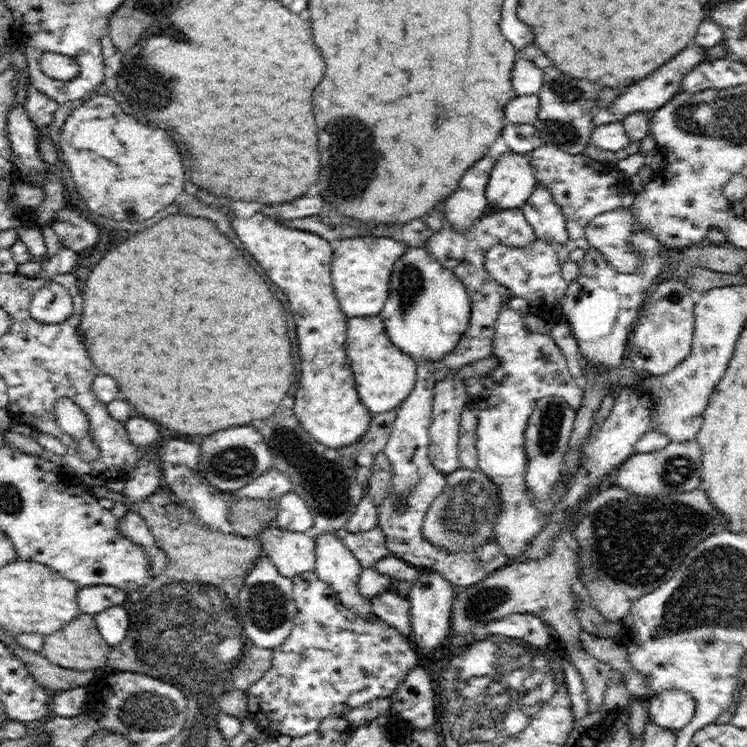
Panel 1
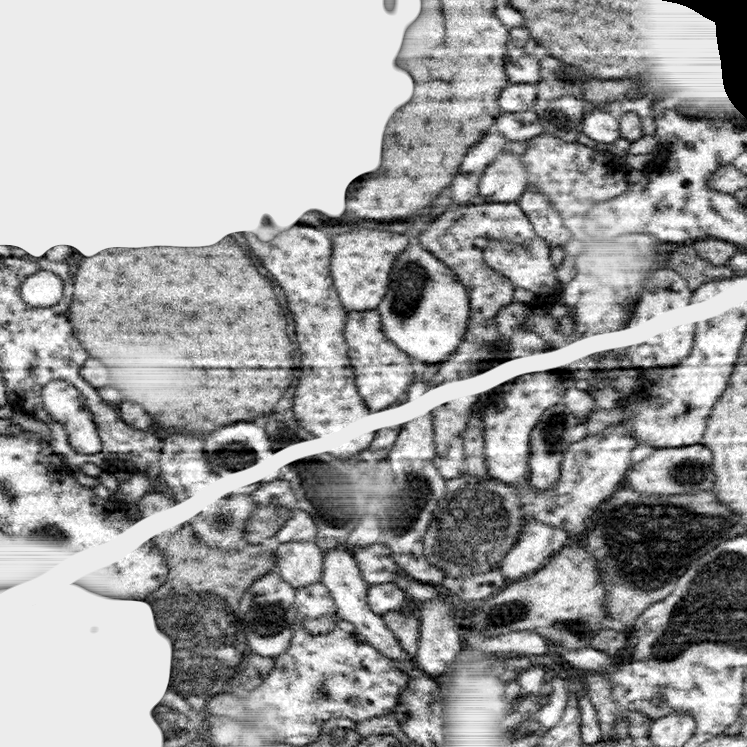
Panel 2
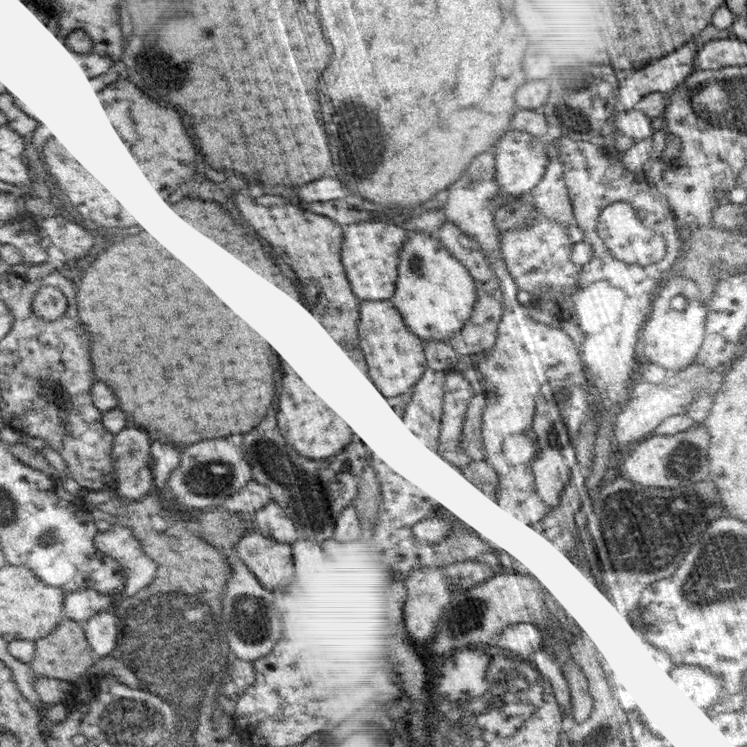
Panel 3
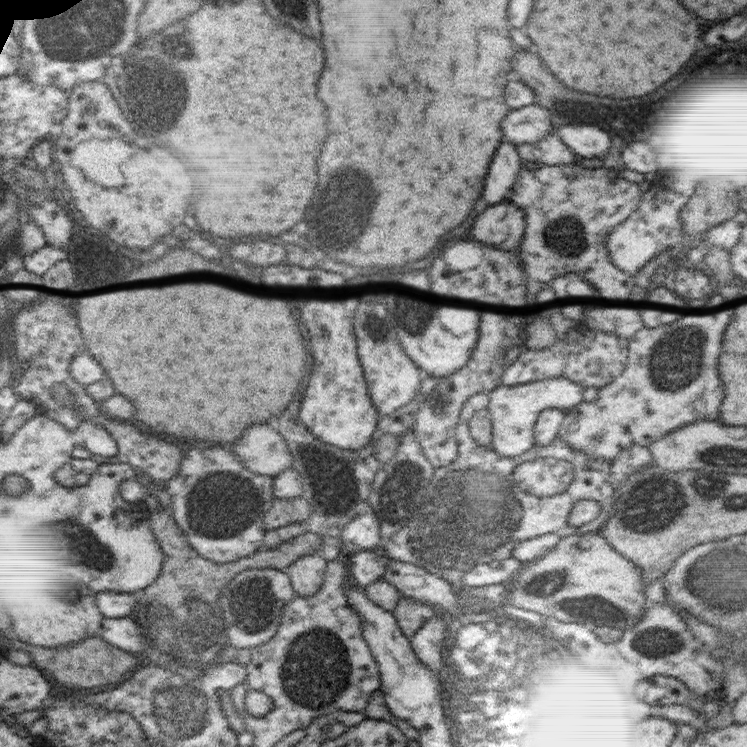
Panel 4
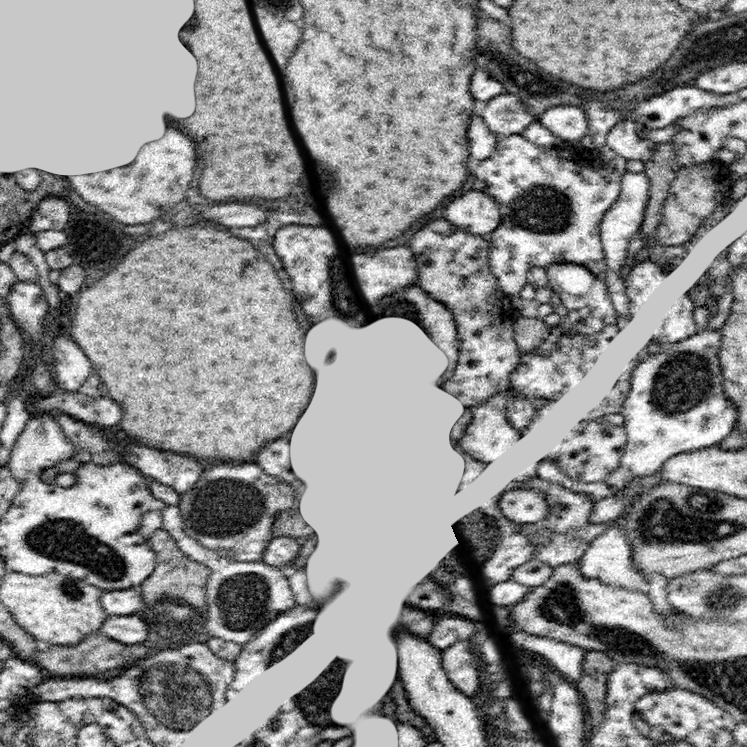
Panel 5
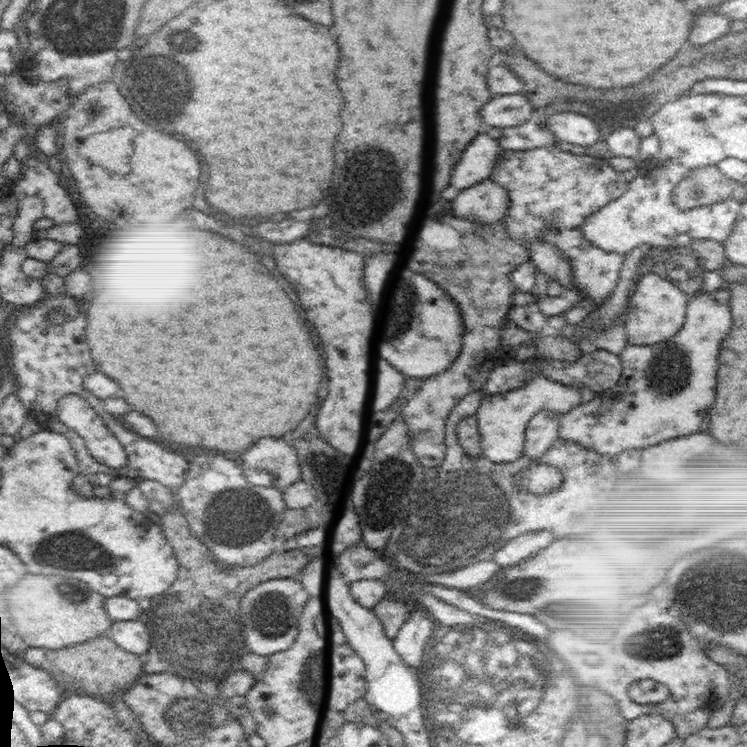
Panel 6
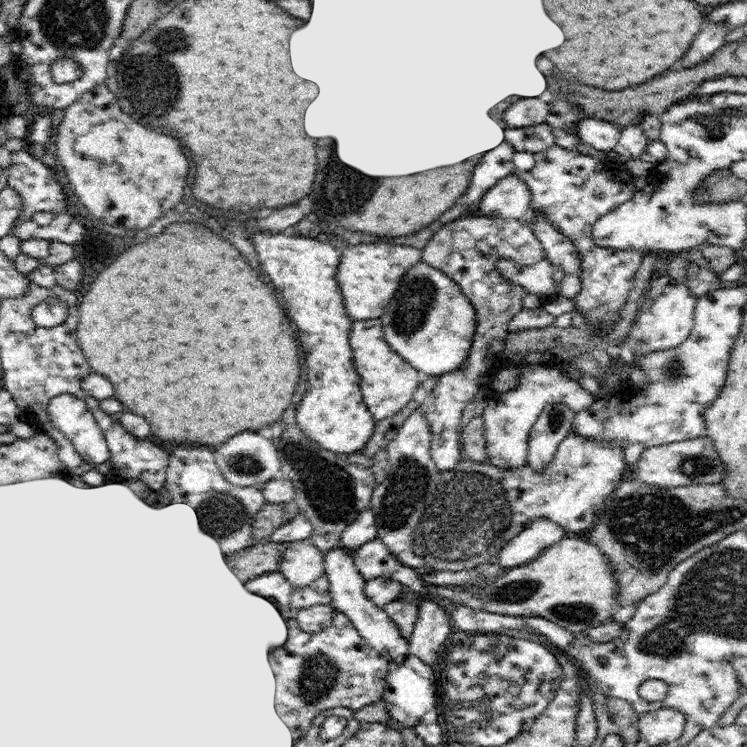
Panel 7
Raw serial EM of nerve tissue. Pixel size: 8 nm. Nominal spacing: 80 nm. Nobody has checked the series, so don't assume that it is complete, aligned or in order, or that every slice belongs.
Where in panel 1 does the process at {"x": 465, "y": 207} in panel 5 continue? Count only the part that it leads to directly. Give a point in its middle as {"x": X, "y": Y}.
{"x": 512, "y": 182}

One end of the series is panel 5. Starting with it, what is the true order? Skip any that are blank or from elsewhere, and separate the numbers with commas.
5, 4, 6, 7, 2, 1, 3

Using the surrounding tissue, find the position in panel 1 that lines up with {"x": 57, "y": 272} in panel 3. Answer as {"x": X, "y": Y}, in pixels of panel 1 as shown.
{"x": 60, "y": 268}

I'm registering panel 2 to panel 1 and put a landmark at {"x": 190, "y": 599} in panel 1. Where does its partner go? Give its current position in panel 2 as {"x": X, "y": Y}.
{"x": 193, "y": 606}

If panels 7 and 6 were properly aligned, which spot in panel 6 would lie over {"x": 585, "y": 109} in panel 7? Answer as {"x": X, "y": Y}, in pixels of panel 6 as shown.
{"x": 570, "y": 106}

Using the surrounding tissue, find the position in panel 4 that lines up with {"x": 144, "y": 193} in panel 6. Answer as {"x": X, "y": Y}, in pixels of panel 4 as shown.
{"x": 135, "y": 204}

